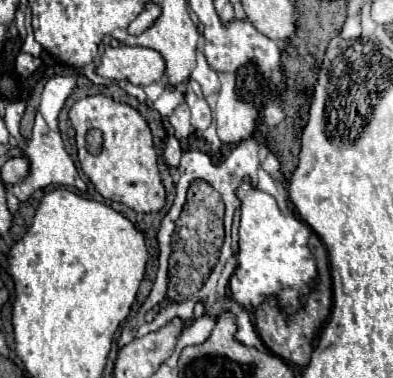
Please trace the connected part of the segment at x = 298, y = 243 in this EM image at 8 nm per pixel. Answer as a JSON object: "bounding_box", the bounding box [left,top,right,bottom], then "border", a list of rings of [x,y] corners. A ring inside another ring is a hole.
{"bounding_box":[231,176,317,312],"border":[[[245,176],[235,192],[241,200],[241,226],[239,226],[239,252],[237,268],[231,276],[231,296],[247,310],[255,310],[267,296],[277,294],[285,312],[293,312],[301,296],[307,294],[317,276],[315,260],[307,248],[311,230],[301,220],[289,220],[277,206],[277,200],[255,188]]]}

